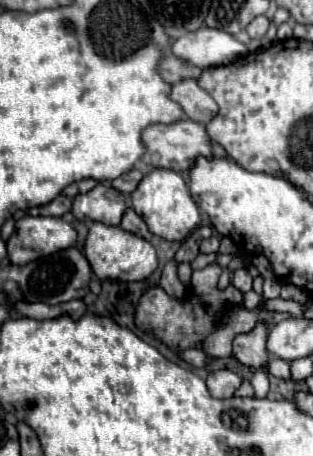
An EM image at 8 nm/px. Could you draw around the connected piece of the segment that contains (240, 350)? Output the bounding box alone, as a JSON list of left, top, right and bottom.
[234,324,268,368]

